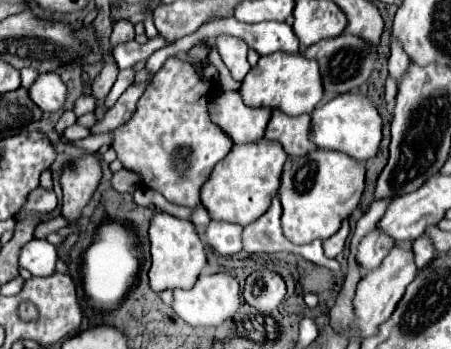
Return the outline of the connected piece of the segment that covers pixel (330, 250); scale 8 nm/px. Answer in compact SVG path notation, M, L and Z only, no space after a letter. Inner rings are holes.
M344 219L340 231L334 233L332 237L328 237L328 239L322 243L322 247L324 247L324 255L330 257L330 259L334 259L334 257L344 249L346 239L348 239L348 233L350 233L350 225L348 225L348 221Z

